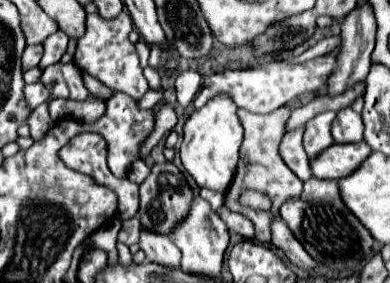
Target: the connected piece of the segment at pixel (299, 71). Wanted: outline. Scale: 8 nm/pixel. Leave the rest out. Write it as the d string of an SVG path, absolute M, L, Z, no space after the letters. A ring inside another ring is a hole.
M322 55L322 57L310 59L310 61L298 63L298 65L270 61L266 65L258 65L254 69L246 69L246 71L214 73L214 75L204 79L202 89L198 91L192 105L194 105L194 109L200 109L216 93L228 93L234 99L234 103L242 109L248 109L252 113L270 113L270 111L286 105L290 99L298 97L300 93L312 93L316 89L324 89L324 83L326 83L328 75L332 73L334 63L336 63L336 59L332 55L330 57Z

